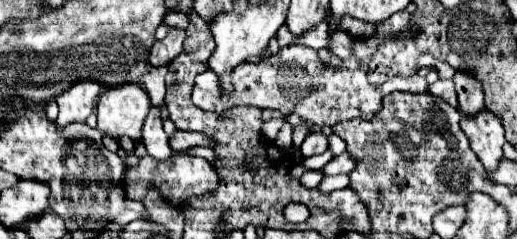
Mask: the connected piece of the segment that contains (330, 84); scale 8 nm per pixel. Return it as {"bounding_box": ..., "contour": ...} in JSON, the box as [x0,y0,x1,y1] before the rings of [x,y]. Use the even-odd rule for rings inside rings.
{"bounding_box":[193,36,427,126],"contour":[[[355,36],[353,54],[363,56],[351,56],[343,60],[339,66],[323,64],[315,52],[309,56],[309,64],[295,64],[293,62],[293,46],[287,46],[279,50],[277,54],[259,60],[259,62],[245,62],[233,70],[233,94],[229,98],[221,98],[221,82],[217,82],[217,74],[213,70],[205,70],[197,76],[195,88],[193,88],[193,104],[207,112],[225,112],[233,106],[257,106],[257,108],[271,108],[279,110],[281,114],[293,114],[297,112],[301,118],[311,120],[315,126],[335,126],[339,122],[351,120],[351,118],[363,118],[371,120],[373,114],[381,110],[381,100],[385,94],[401,90],[401,92],[413,92],[421,94],[427,92],[427,80],[421,76],[401,78],[396,76],[383,86],[371,86],[367,82],[367,64],[369,64],[369,52],[375,50],[373,36],[365,36],[365,40],[359,40],[361,36]]]}

